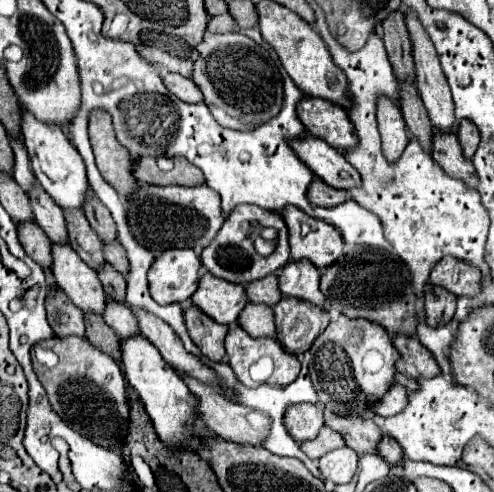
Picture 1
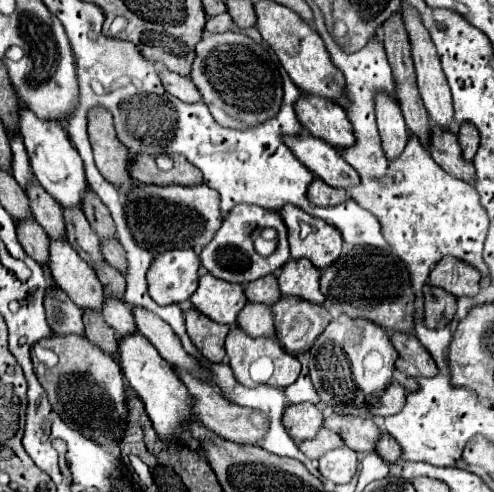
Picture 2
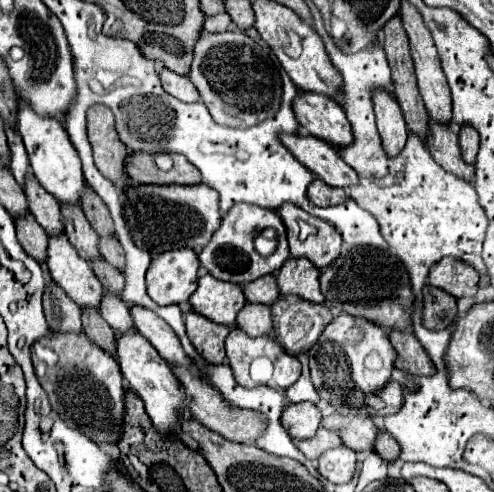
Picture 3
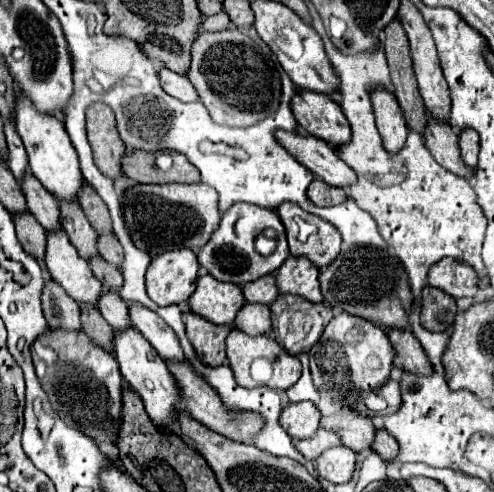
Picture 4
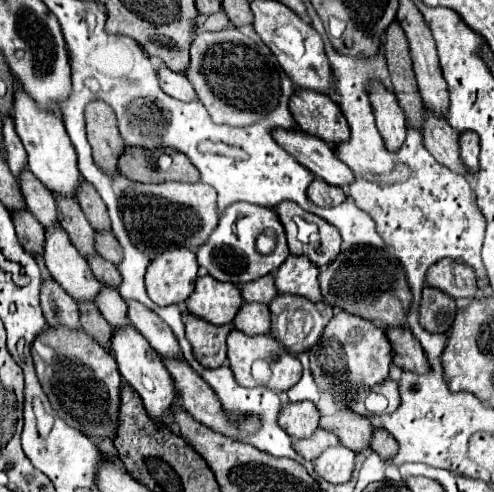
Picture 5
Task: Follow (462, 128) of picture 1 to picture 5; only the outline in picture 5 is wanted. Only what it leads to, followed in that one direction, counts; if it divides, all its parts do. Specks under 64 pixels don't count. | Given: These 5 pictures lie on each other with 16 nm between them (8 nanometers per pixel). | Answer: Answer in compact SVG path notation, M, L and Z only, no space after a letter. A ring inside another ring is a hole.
M462 132L460 134L460 156L464 160L464 164L472 170L472 174L476 174L478 170L478 136L476 132Z

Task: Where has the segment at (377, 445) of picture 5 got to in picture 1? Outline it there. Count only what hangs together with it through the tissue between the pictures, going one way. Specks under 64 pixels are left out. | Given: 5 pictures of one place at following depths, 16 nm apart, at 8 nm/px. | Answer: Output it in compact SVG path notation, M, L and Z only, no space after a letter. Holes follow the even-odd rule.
M384 436L382 442L380 442L380 448L378 448L380 456L390 464L390 466L400 466L402 464L402 448L396 440L392 440L390 436Z

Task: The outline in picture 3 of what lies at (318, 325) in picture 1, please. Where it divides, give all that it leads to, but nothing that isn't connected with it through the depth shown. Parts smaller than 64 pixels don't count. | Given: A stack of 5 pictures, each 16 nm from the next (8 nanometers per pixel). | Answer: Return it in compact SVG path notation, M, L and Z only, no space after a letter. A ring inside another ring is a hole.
M280 296L272 306L276 340L290 354L308 352L332 320L324 304L312 304L300 296Z

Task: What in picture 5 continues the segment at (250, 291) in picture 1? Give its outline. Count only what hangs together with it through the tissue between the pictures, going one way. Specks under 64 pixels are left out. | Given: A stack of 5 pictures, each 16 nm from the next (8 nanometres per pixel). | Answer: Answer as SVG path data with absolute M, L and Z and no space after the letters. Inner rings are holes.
M272 274L262 276L262 278L254 280L254 282L242 284L240 292L242 292L246 302L260 302L260 304L270 304L278 296L278 290L276 290Z

